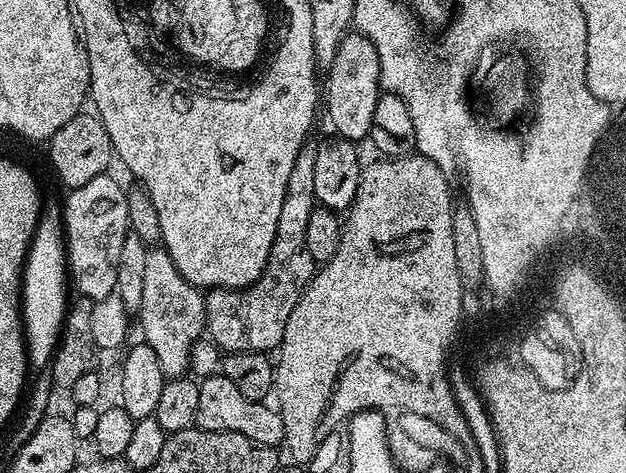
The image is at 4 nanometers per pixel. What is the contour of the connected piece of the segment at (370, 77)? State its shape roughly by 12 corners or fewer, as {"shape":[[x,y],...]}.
{"shape":[[347,34],[324,78],[337,137],[369,139],[381,84],[373,40]]}

